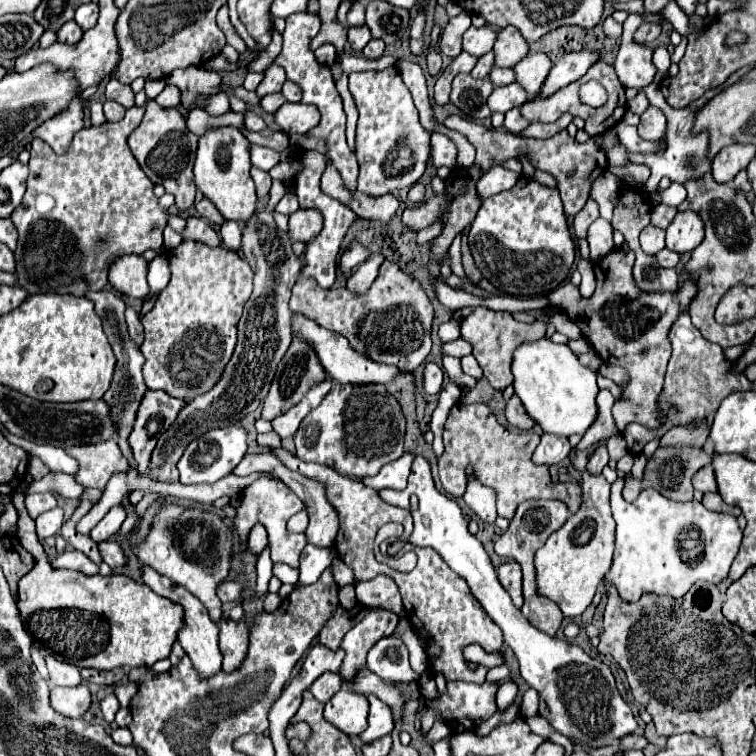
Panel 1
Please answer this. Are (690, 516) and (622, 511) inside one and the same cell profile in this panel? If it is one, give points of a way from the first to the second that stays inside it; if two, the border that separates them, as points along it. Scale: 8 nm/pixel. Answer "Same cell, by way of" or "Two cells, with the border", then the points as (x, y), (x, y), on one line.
Same cell, by way of (652, 522)

